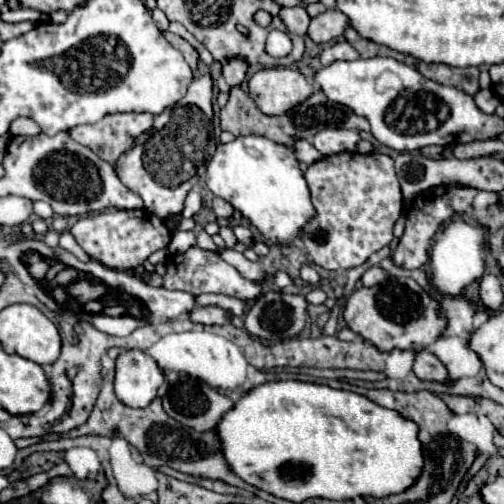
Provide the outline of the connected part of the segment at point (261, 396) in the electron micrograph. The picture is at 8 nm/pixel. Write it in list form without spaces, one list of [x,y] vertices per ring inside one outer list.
[[[269,381],[253,387],[215,427],[223,457],[237,477],[261,491],[295,503],[311,497],[347,501],[357,495],[387,497],[405,491],[423,467],[417,431],[413,421],[403,419],[397,411],[375,405],[363,395],[303,381]]]

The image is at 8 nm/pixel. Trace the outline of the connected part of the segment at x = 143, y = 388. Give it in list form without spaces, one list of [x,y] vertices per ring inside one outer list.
[[[129,349],[117,357],[115,393],[127,407],[147,407],[163,385],[163,371],[155,359],[141,351]]]

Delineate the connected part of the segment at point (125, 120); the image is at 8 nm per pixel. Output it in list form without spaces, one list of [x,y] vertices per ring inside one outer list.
[[[113,113],[105,115],[95,125],[77,125],[69,131],[69,135],[99,153],[107,163],[115,165],[115,161],[131,149],[135,139],[151,129],[153,115],[149,113]]]

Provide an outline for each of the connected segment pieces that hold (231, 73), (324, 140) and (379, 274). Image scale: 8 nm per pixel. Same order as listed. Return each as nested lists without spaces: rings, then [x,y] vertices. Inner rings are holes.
[[[229,59],[227,63],[223,63],[223,77],[231,87],[243,83],[245,71],[247,71],[247,63],[243,59]]]
[[[323,129],[313,137],[313,145],[321,155],[357,151],[359,141],[361,141],[359,131],[351,129]]]
[[[375,265],[375,267],[369,267],[369,269],[363,273],[361,281],[363,281],[363,285],[365,285],[365,287],[373,287],[373,285],[381,283],[385,277],[387,277],[387,271],[385,271],[383,267]]]

